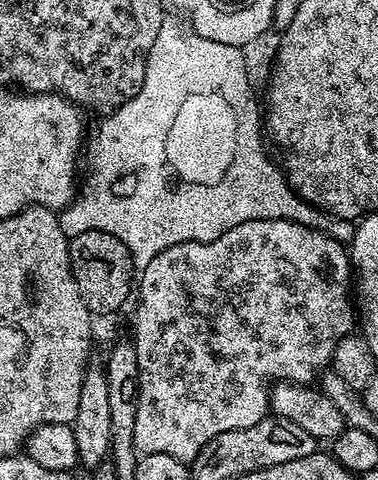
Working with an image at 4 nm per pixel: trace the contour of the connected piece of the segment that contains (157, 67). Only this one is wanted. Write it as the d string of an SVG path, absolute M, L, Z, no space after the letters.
M170 17L163 18L160 25L160 33L156 33L156 41L152 41L152 49L148 53L146 72L144 73L144 85L140 85L140 93L132 97L120 109L111 111L109 115L101 120L98 132L89 136L84 147L84 174L80 179L74 199L63 207L58 215L60 229L64 229L67 239L72 240L80 233L89 231L103 231L112 233L112 237L120 237L124 245L128 245L128 253L132 253L132 261L135 268L141 269L156 257L164 249L181 243L211 243L228 229L236 229L236 225L244 225L244 221L260 221L261 219L283 219L300 225L314 227L317 231L329 232L331 225L318 214L317 209L311 203L305 203L299 195L294 192L286 172L281 166L278 167L270 160L266 152L267 140L264 138L264 111L258 108L256 89L248 81L248 73L244 73L244 57L241 47L232 45L220 45L220 41L208 41L204 37L194 34L193 30L181 27L176 20Z

